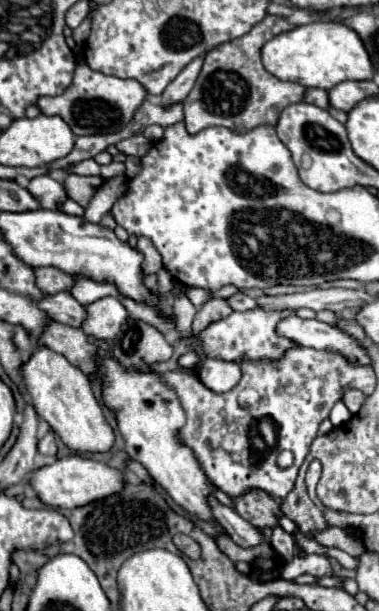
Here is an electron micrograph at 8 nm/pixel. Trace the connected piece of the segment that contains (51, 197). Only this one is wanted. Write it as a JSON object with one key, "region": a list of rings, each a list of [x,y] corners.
{"region":[[[48,174],[32,178],[26,190],[36,198],[36,202],[40,204],[40,208],[56,210],[56,204],[62,202],[62,200],[66,200],[64,186],[58,180],[54,180],[52,176],[48,176]]]}

